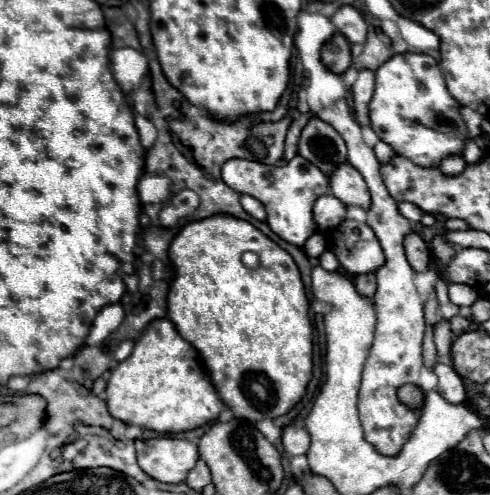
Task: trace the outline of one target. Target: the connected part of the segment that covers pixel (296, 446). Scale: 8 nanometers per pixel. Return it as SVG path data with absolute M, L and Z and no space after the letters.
M292 424L282 430L282 444L284 444L284 452L288 456L300 456L300 454L308 452L310 436L308 436L306 428Z

